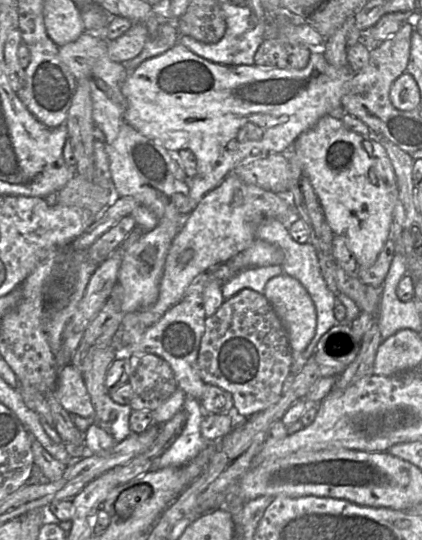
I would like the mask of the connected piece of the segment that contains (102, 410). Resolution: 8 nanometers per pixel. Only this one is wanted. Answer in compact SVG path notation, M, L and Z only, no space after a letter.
M109 394L103 399L95 399L95 413L91 417L81 417L72 414L74 425L81 432L85 432L90 425L98 424L107 430L115 439L116 443L122 442L132 434L130 429L130 405L121 405L112 400Z

